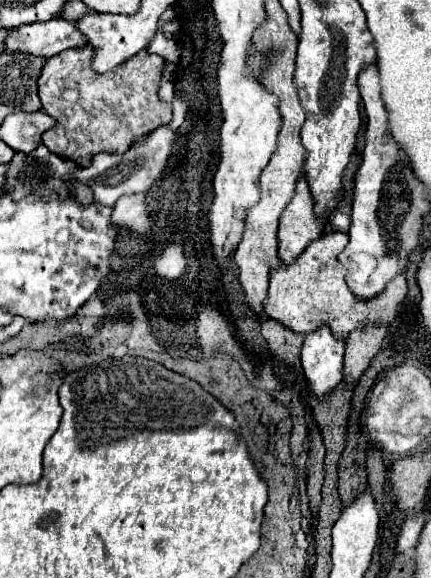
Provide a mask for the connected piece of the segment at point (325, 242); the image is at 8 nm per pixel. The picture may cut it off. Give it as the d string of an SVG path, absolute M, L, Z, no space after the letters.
M340 231L326 233L314 243L310 243L306 251L294 261L294 265L280 265L278 269L270 271L268 303L264 305L266 315L300 335L316 331L322 325L328 325L334 337L342 341L346 341L348 333L356 329L364 329L368 325L390 325L392 319L396 317L398 305L406 297L404 275L398 275L376 299L358 301L350 293L344 281L350 267L338 261L338 255L344 251L346 245L348 245L346 233L340 233Z

